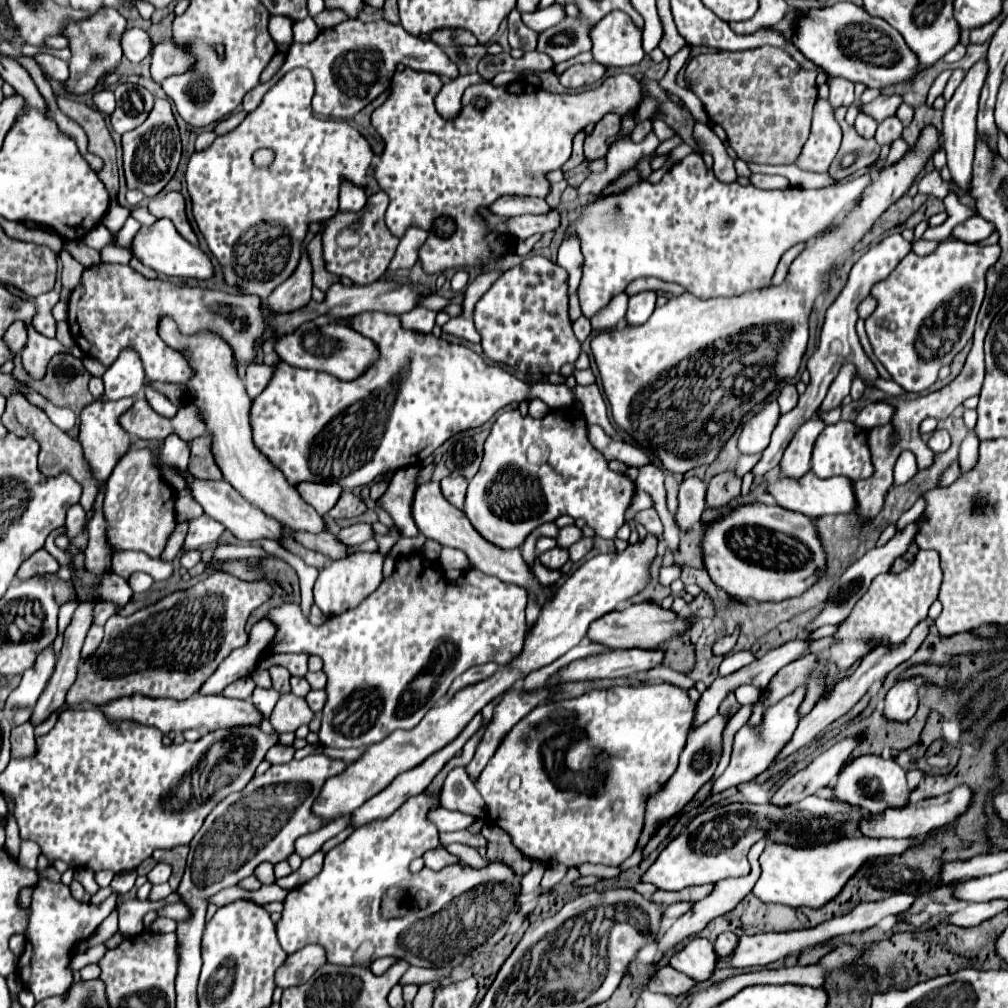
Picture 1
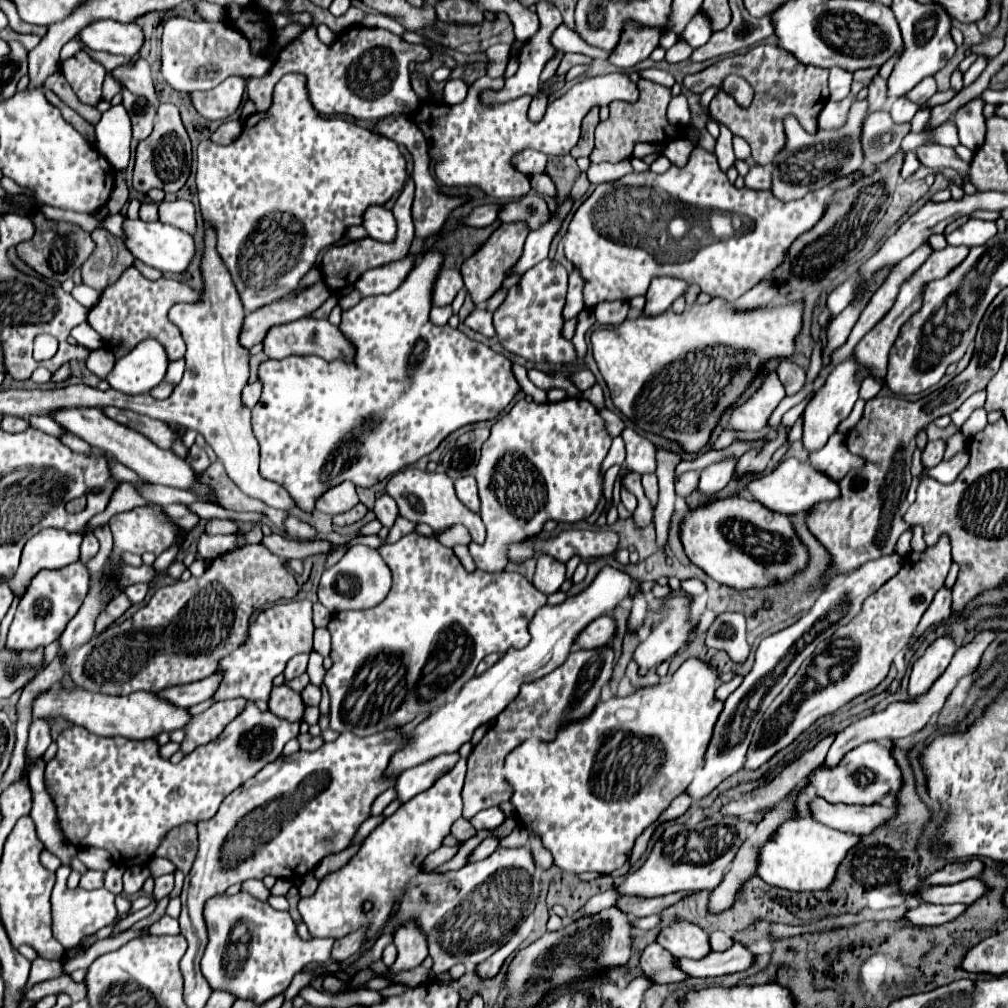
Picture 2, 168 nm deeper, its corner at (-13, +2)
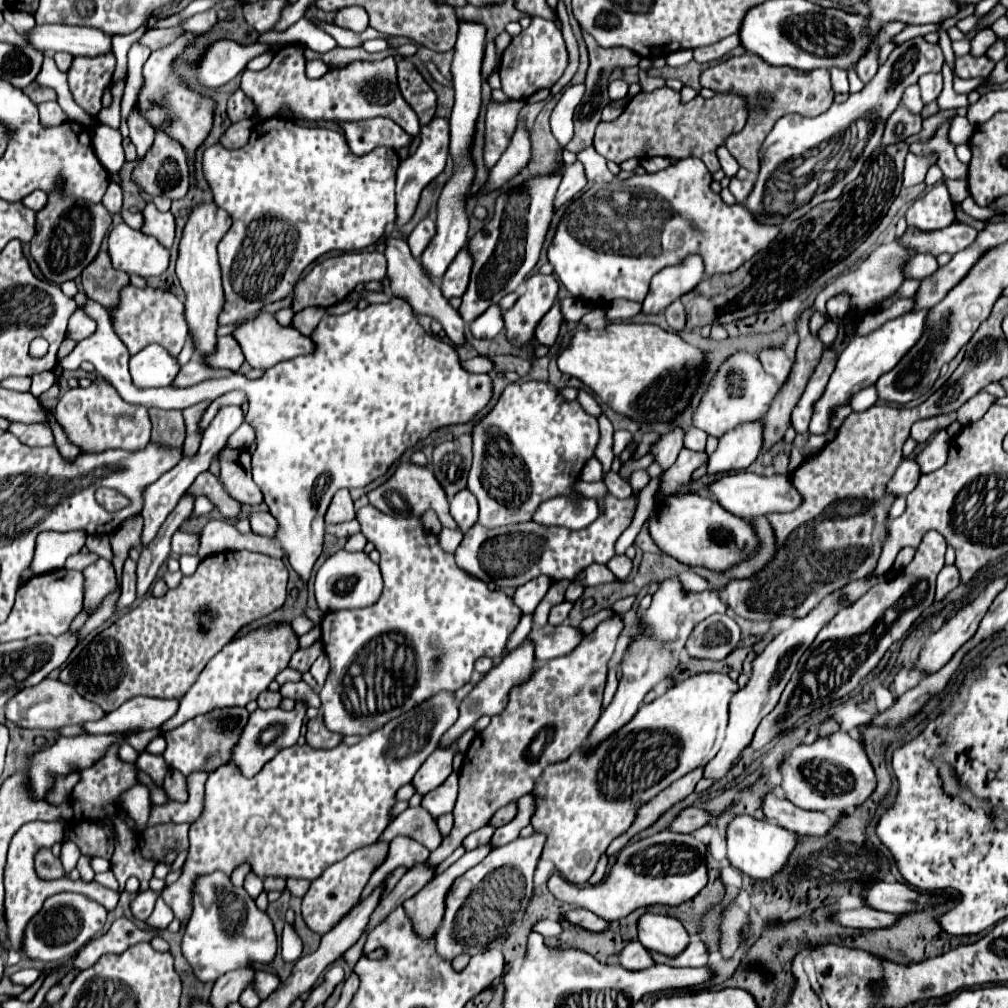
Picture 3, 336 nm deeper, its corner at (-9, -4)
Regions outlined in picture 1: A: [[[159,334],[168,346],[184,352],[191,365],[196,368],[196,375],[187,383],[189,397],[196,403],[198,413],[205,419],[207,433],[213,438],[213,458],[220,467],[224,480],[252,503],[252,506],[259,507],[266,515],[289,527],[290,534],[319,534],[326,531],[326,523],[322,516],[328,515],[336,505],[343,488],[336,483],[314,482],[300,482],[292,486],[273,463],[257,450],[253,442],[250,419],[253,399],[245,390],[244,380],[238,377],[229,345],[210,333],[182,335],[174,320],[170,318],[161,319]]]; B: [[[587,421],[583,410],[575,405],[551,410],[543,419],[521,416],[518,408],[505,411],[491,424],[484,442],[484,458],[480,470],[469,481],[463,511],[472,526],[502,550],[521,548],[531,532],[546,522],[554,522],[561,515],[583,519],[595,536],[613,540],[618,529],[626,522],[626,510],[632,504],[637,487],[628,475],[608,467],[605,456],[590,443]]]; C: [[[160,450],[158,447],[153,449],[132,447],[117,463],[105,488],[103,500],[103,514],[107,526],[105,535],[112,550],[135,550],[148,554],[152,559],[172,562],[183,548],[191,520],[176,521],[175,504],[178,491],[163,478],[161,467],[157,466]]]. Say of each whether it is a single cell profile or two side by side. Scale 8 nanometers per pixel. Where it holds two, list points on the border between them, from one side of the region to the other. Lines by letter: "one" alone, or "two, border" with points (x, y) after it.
A: two, border (295, 486), (301, 497), (321, 516)
B: one
C: two, border (177, 522), (167, 537), (159, 558)

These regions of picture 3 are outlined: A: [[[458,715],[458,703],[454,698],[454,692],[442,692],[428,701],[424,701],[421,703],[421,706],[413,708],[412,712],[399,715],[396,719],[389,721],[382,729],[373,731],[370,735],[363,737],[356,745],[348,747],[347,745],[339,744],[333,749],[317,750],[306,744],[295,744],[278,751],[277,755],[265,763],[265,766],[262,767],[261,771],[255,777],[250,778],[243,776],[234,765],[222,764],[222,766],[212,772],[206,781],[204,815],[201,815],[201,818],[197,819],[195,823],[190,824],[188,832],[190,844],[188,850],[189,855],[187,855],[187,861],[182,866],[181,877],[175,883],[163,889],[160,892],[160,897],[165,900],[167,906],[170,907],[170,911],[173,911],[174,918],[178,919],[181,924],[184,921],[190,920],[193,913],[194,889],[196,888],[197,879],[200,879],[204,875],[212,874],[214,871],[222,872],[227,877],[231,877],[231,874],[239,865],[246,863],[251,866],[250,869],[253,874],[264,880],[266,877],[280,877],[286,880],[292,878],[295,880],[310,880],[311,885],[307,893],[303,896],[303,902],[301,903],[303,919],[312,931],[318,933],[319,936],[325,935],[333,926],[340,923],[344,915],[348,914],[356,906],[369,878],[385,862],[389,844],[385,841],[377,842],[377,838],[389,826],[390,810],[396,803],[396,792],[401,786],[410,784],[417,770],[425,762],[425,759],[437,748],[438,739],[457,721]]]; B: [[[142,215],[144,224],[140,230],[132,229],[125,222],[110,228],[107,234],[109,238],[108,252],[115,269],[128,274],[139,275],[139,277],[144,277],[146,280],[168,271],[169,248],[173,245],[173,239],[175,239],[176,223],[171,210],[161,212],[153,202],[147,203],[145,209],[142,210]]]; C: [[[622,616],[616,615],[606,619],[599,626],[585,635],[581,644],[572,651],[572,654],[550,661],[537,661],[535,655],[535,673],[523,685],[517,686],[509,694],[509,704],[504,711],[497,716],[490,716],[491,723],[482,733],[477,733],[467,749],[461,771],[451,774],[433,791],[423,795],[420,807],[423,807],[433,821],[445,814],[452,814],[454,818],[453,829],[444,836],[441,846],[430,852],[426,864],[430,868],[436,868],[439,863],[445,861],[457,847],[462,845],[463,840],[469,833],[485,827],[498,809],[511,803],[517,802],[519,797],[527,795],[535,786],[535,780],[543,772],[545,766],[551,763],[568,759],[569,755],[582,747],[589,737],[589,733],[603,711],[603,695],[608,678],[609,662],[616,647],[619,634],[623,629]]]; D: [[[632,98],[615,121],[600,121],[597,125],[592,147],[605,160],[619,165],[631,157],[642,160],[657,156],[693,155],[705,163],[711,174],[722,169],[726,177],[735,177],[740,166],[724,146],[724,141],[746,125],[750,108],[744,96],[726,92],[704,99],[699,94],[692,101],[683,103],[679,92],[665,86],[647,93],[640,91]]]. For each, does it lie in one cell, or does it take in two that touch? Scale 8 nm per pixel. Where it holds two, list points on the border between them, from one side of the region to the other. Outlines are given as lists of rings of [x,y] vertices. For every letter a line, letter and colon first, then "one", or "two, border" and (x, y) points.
A: two, border (376, 842), (366, 844), (349, 852), (341, 860), (328, 866), (311, 881)
B: two, border (139, 230), (155, 236), (168, 248)
C: two, border (458, 773), (457, 796), (452, 813)
D: two, border (723, 145), (715, 151), (721, 168)

